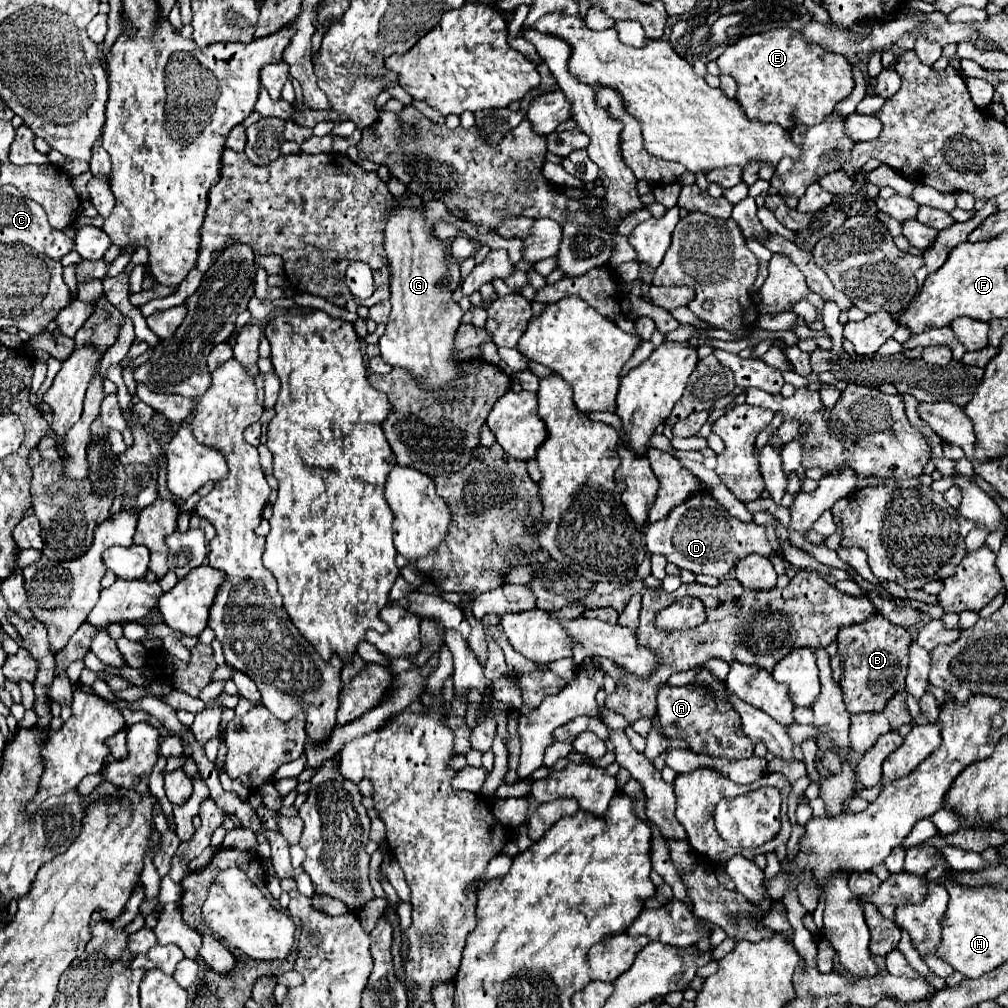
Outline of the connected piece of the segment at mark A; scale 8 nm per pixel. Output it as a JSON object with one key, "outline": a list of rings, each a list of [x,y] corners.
{"outline":[[[663,683],[657,691],[657,715],[665,729],[665,735],[671,739],[683,739],[691,745],[691,751],[717,755],[717,757],[751,757],[754,745],[745,737],[741,729],[739,713],[725,699],[713,697],[701,685],[673,687]]]}

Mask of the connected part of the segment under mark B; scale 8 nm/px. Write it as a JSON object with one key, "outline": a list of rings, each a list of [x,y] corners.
{"outline":[[[883,615],[871,617],[863,625],[851,625],[841,629],[837,637],[843,675],[841,675],[841,689],[847,711],[851,715],[857,713],[875,713],[883,711],[887,701],[905,689],[905,675],[907,675],[907,649],[911,645],[911,635],[905,627],[893,625]]]}

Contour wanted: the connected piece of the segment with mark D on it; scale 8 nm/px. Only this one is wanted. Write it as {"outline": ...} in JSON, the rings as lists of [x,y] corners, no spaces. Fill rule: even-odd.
{"outline":[[[699,491],[689,501],[677,505],[669,517],[647,525],[645,543],[649,553],[665,555],[667,561],[675,563],[681,569],[687,569],[695,575],[705,573],[723,579],[731,573],[737,561],[745,559],[751,553],[771,557],[773,551],[765,537],[765,527],[757,523],[741,523],[731,517],[707,491]]]}

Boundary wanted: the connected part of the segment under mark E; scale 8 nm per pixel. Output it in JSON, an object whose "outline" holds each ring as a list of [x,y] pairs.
{"outline":[[[771,29],[743,37],[717,57],[717,65],[723,75],[731,75],[737,81],[735,99],[749,119],[777,123],[787,131],[799,123],[821,123],[855,87],[853,69],[845,57],[809,43],[795,29]]]}

